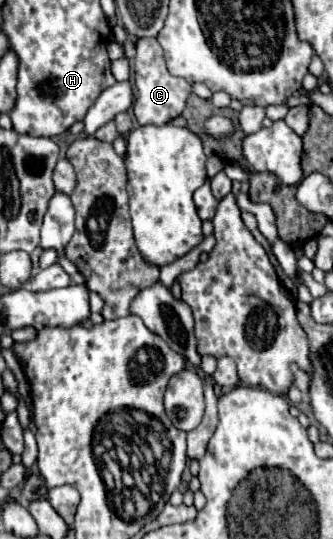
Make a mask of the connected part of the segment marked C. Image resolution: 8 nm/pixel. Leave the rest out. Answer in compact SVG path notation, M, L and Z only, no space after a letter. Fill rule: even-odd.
M139 38L137 40L137 54L135 54L135 118L139 124L155 124L163 126L177 118L183 112L185 100L191 94L191 84L185 78L177 78L169 74L163 58L163 50L157 38Z

